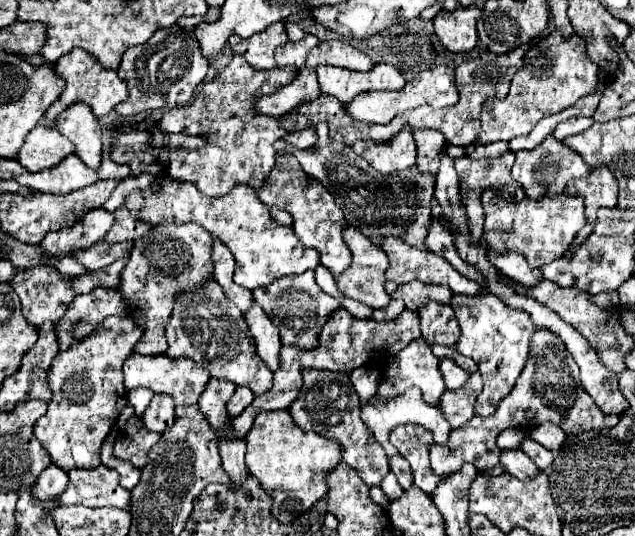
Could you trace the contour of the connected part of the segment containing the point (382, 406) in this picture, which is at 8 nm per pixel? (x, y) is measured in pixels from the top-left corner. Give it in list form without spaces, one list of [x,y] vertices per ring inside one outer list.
[[[408,389],[408,393],[402,393],[400,397],[396,397],[396,399],[392,399],[392,401],[376,401],[376,395],[374,395],[370,401],[362,403],[360,409],[362,409],[364,423],[368,425],[368,429],[372,429],[372,433],[376,435],[376,439],[380,441],[380,445],[384,447],[384,451],[386,451],[388,457],[394,457],[394,455],[396,455],[396,449],[394,449],[394,447],[390,445],[390,441],[388,441],[388,433],[390,433],[394,427],[398,427],[398,425],[414,423],[414,425],[420,425],[420,427],[428,429],[428,431],[432,431],[434,441],[436,441],[438,445],[444,445],[444,441],[448,441],[448,435],[450,435],[450,429],[452,429],[452,427],[448,425],[448,421],[444,419],[444,415],[440,413],[440,409],[436,409],[436,407],[428,405],[426,401],[422,401],[420,389]]]

